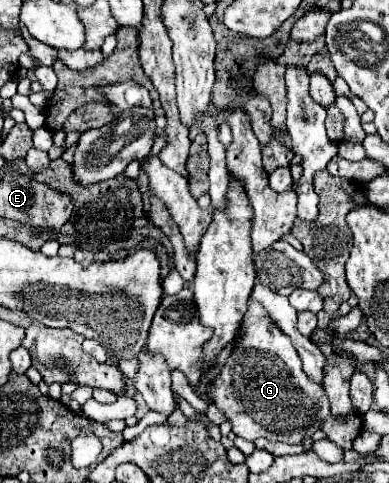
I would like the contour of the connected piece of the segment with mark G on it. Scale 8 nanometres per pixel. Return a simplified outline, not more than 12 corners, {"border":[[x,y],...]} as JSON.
{"border":[[249,303],[211,399],[247,441],[345,451],[363,429],[333,417],[291,339]]}

